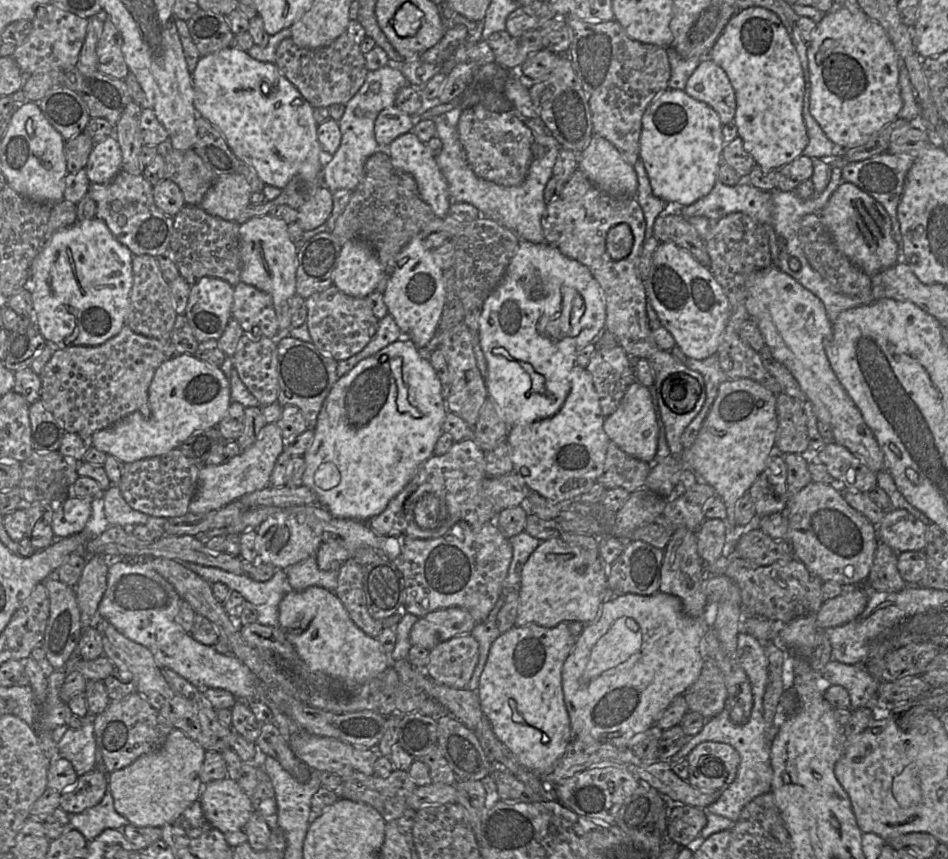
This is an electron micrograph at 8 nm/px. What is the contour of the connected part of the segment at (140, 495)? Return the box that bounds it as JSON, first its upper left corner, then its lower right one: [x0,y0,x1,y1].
[117,448,200,517]

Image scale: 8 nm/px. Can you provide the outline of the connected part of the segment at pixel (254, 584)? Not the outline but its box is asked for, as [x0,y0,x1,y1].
[182,562,292,626]

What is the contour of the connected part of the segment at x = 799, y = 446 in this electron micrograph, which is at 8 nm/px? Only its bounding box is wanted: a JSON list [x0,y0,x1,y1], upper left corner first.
[775,394,809,454]

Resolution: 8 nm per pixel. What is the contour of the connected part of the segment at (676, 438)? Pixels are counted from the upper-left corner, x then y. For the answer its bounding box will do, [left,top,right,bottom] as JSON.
[657,389,706,455]

